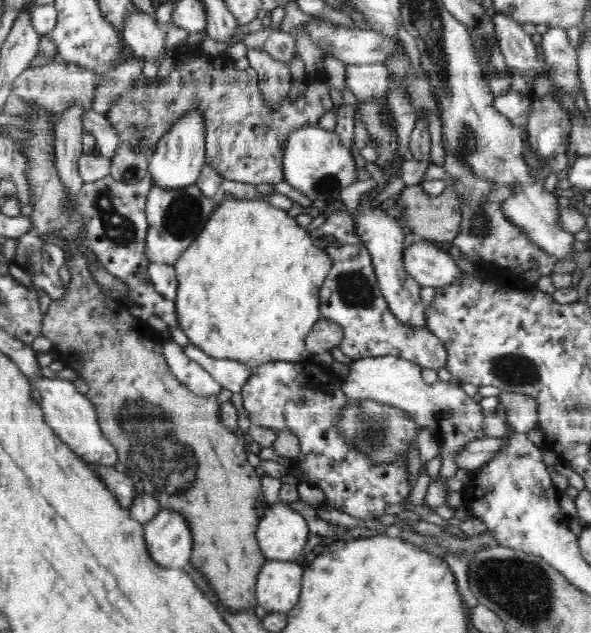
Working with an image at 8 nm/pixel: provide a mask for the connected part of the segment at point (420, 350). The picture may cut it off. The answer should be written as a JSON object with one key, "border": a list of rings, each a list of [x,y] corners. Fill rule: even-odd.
{"border":[[[332,242],[326,247],[332,266],[319,292],[320,316],[340,323],[343,339],[340,350],[352,360],[394,355],[412,361],[422,368],[438,370],[447,359],[446,347],[428,327],[402,323],[388,309],[373,268],[371,254],[364,245]]]}

